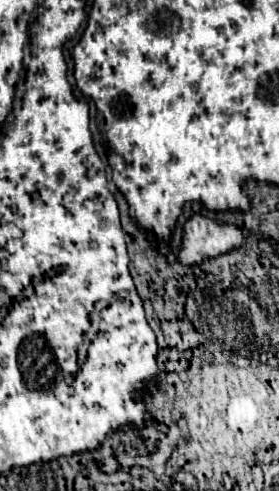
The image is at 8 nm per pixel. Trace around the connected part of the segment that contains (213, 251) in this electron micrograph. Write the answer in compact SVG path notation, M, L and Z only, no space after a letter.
M195 215L185 225L181 261L185 265L195 265L207 257L223 255L245 243L247 231L241 227L211 221L203 215Z

